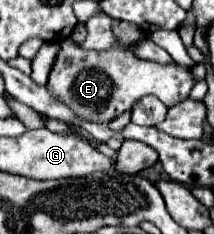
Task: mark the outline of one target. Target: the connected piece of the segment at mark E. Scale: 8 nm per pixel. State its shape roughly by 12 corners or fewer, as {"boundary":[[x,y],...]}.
{"boundary":[[112,21],[116,45],[60,41],[48,85],[80,119],[110,123],[156,95],[188,97],[192,71],[136,57],[140,27]]}

